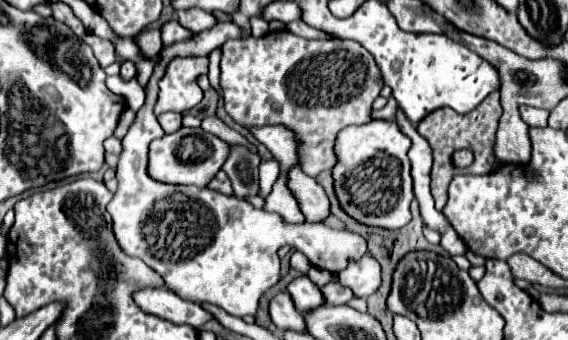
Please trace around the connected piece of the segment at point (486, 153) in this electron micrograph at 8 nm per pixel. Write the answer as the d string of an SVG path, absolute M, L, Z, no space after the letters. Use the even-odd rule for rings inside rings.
M496 90L490 93L474 111L470 111L466 115L450 111L450 107L442 107L442 109L432 111L428 117L424 117L420 121L418 133L428 139L428 143L432 145L432 151L434 151L434 163L432 163L432 171L430 171L430 179L432 179L430 189L432 189L432 197L436 201L438 211L442 211L446 205L448 183L456 173L484 175L484 173L490 173L502 165L502 161L496 159L496 155L494 155L494 135L498 131L498 119L500 117L502 117L502 105L500 105L500 93ZM458 149L472 149L476 161L464 169L454 167L452 153Z

